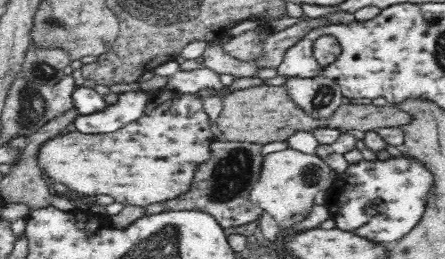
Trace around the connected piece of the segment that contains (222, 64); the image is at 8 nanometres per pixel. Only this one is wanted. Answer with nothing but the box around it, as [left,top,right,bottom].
[202,38,258,77]

